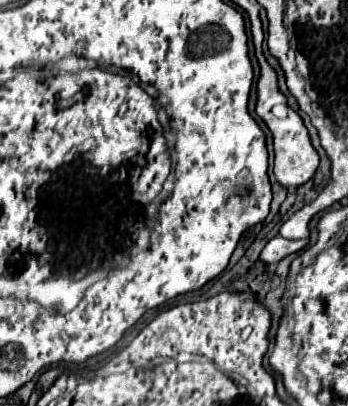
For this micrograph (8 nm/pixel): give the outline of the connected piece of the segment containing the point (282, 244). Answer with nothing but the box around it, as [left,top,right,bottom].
[261,235,309,263]

